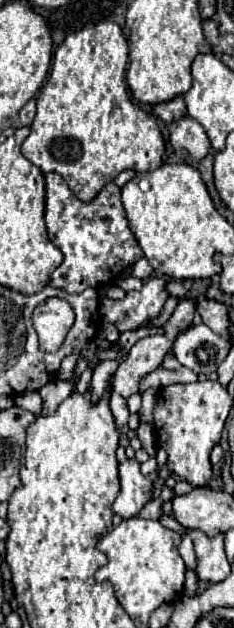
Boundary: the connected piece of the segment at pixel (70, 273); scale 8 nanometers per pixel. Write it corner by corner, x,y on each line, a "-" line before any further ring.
45,174
45,224
49,240
63,252
61,266
51,274
49,284
69,294
83,292
85,288
99,288
107,282
115,282
125,268
143,258
143,250
137,244
125,208
121,204
121,190
109,182
101,194
85,204
67,186
67,182
55,174

